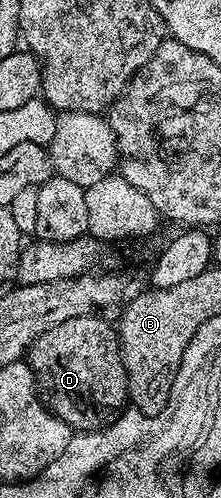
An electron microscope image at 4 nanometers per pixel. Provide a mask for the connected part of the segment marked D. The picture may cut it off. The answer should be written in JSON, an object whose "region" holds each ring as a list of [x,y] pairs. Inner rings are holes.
{"region":[[[95,314],[68,318],[68,322],[60,322],[60,326],[52,326],[52,330],[40,334],[28,349],[28,363],[34,371],[34,383],[38,385],[46,407],[75,433],[96,432],[105,428],[121,415],[128,404],[128,382],[118,343],[118,329],[100,317]]]}

